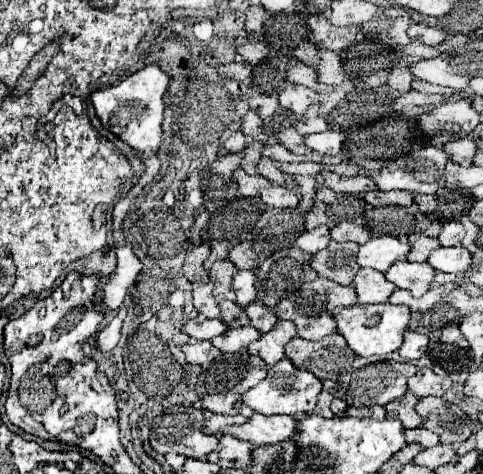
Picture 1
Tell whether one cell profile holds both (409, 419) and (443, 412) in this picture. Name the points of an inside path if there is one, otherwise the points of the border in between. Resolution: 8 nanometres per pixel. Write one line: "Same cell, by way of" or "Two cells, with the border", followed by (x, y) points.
Two cells, with the border (418, 400), (418, 403), (415, 405), (415, 411), (423, 418), (423, 423), (421, 423), (421, 426)

